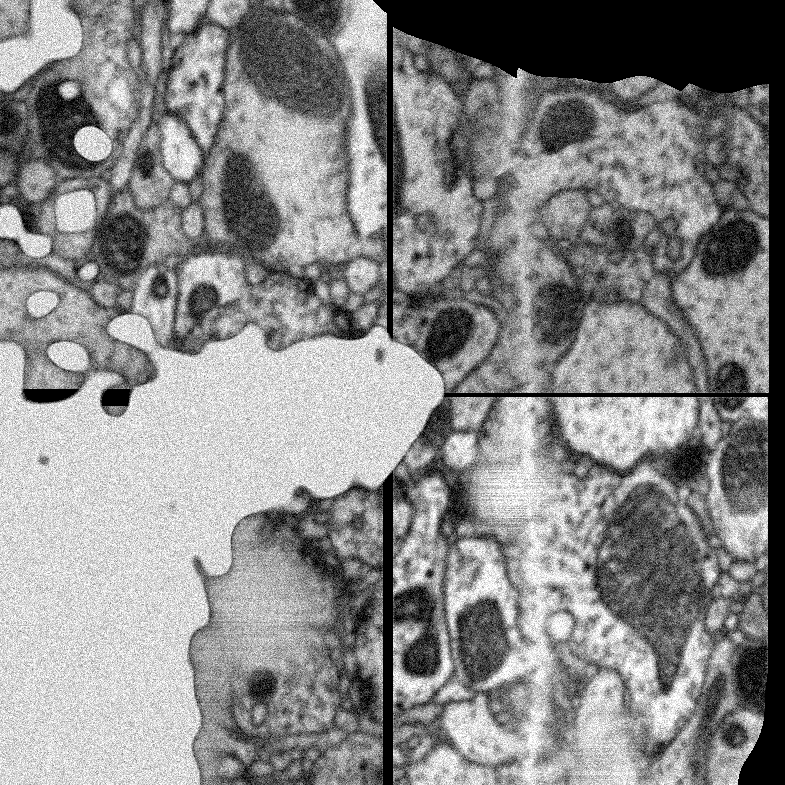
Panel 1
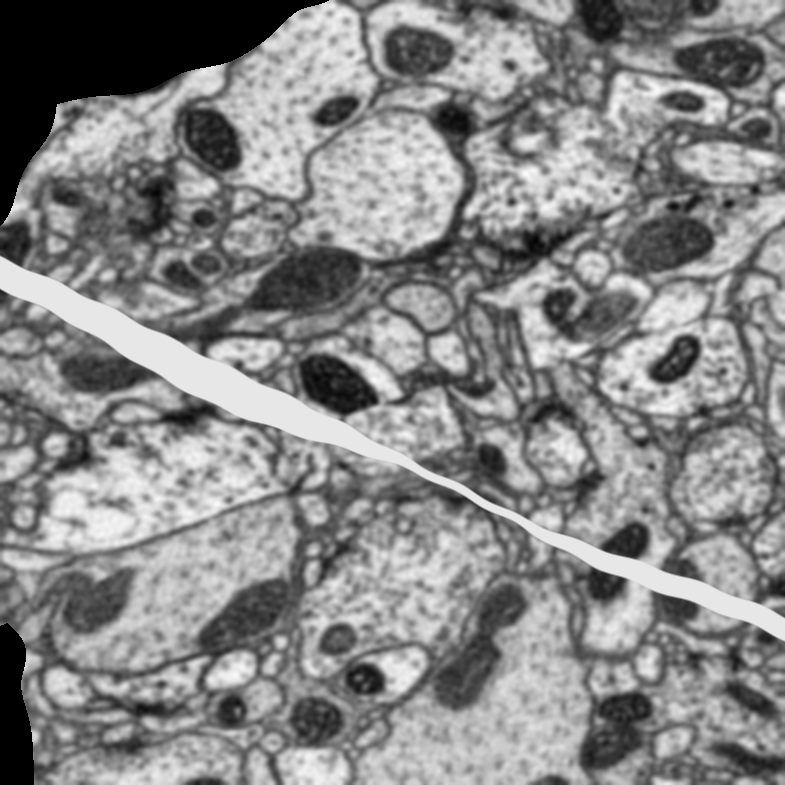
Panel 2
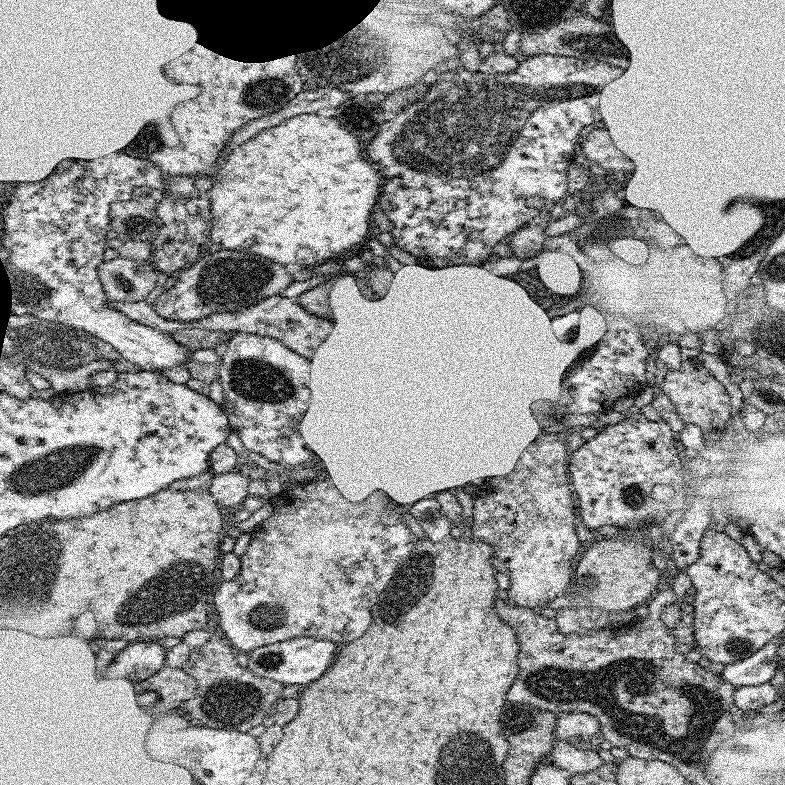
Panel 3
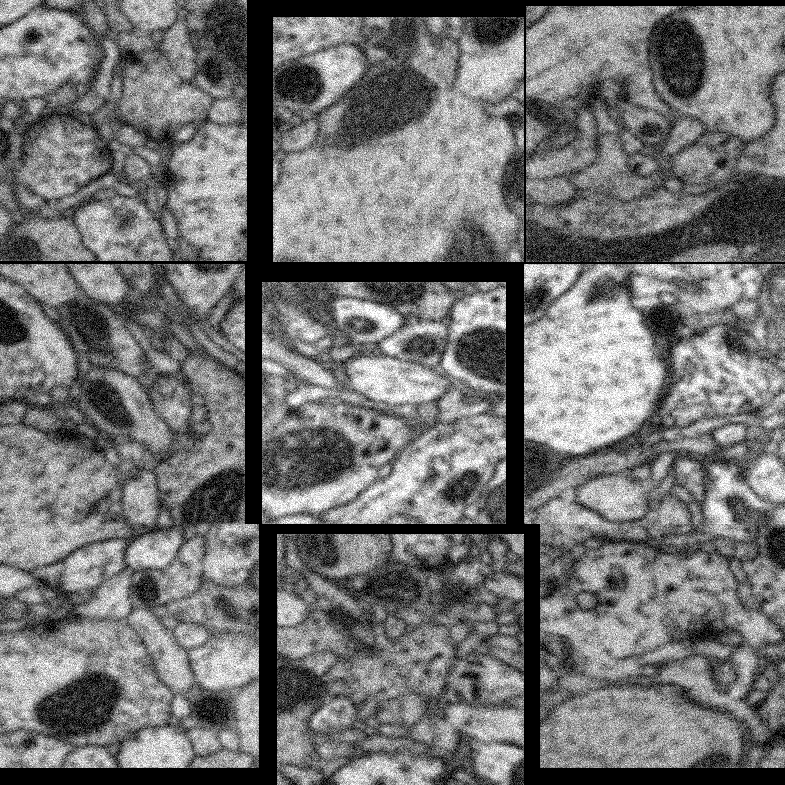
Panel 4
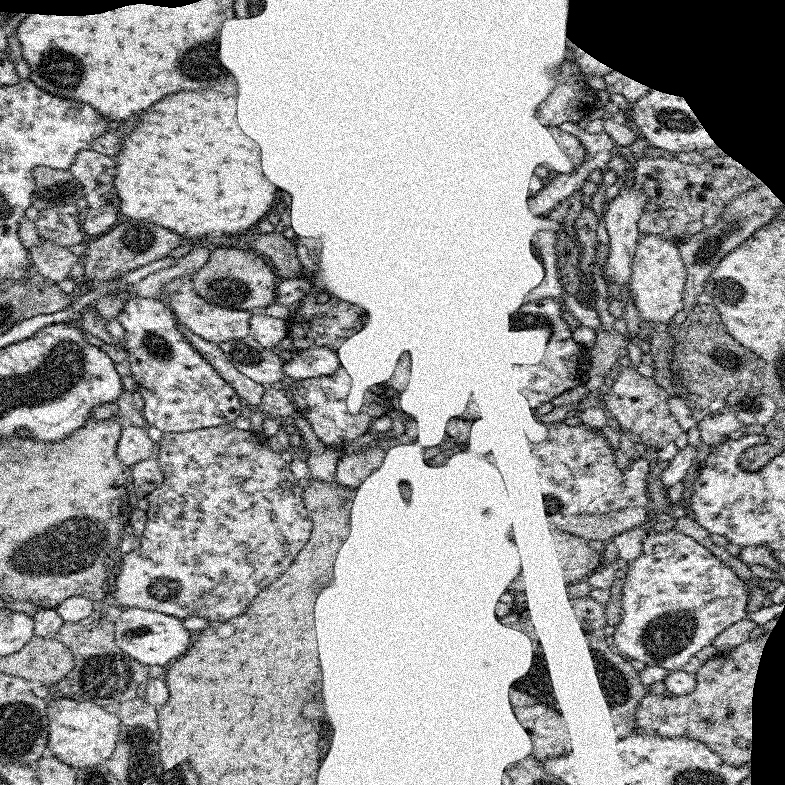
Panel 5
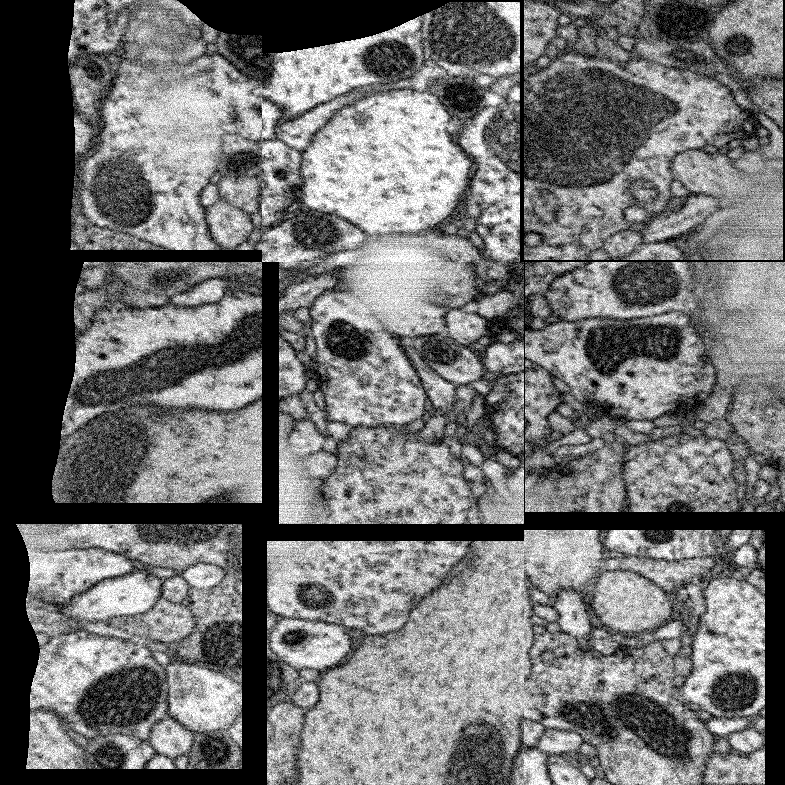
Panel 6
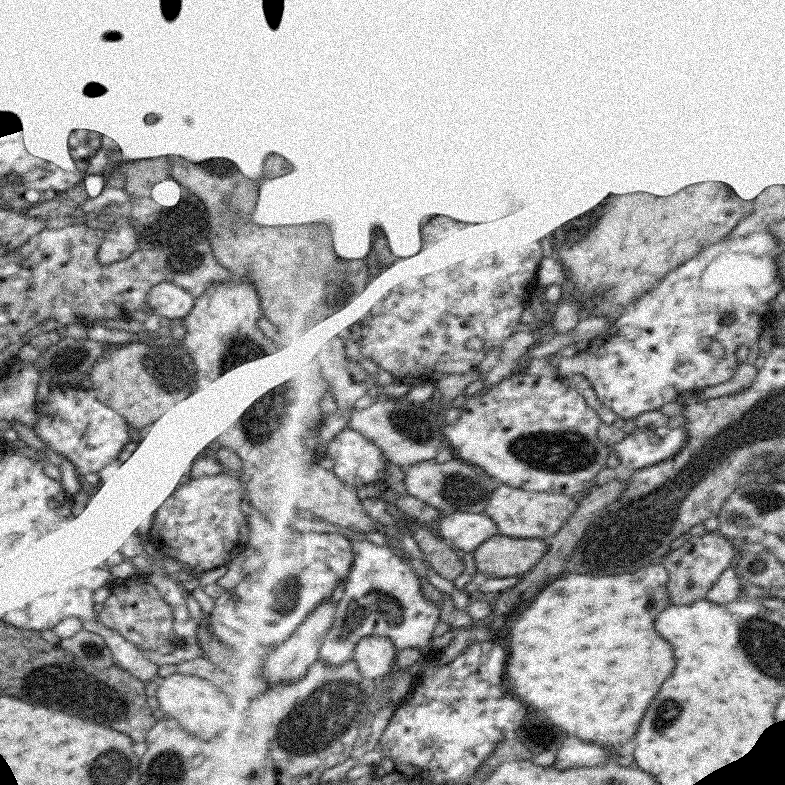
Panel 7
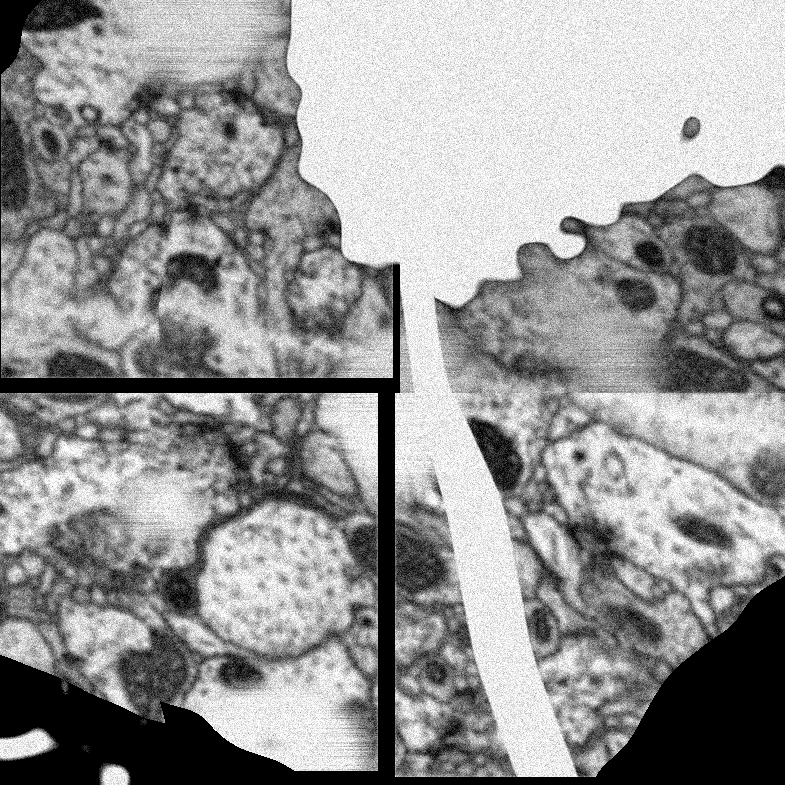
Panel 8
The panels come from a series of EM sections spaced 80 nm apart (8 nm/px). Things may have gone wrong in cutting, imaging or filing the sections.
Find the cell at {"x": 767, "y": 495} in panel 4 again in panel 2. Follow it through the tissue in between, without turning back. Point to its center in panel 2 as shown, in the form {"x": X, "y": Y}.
{"x": 590, "y": 267}

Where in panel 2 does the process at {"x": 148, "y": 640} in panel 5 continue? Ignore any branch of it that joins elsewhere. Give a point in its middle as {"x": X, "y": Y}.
{"x": 389, "y": 677}

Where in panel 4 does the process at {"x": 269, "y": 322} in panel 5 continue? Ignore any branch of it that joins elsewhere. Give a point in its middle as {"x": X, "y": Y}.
{"x": 104, "y": 281}

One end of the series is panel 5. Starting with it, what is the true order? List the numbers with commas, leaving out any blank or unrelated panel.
5, 6, 1, 3, 8, 2, 7, 4

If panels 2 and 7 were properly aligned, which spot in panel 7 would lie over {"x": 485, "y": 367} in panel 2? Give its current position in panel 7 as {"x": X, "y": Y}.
{"x": 434, "y": 534}

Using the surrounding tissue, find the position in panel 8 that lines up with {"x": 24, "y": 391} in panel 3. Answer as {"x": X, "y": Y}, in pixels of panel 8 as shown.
{"x": 679, "y": 605}

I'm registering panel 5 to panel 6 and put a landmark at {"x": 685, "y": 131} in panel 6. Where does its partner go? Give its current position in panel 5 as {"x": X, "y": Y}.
{"x": 543, "y": 111}

